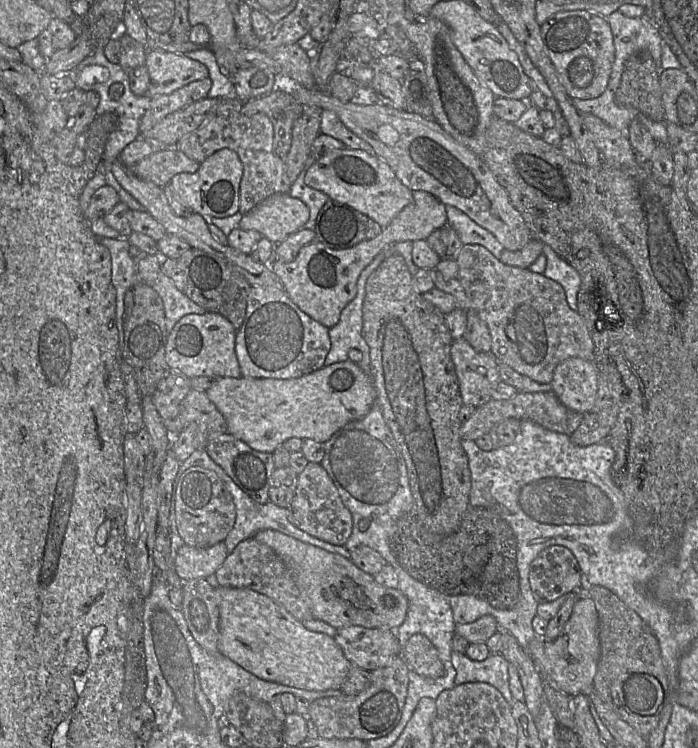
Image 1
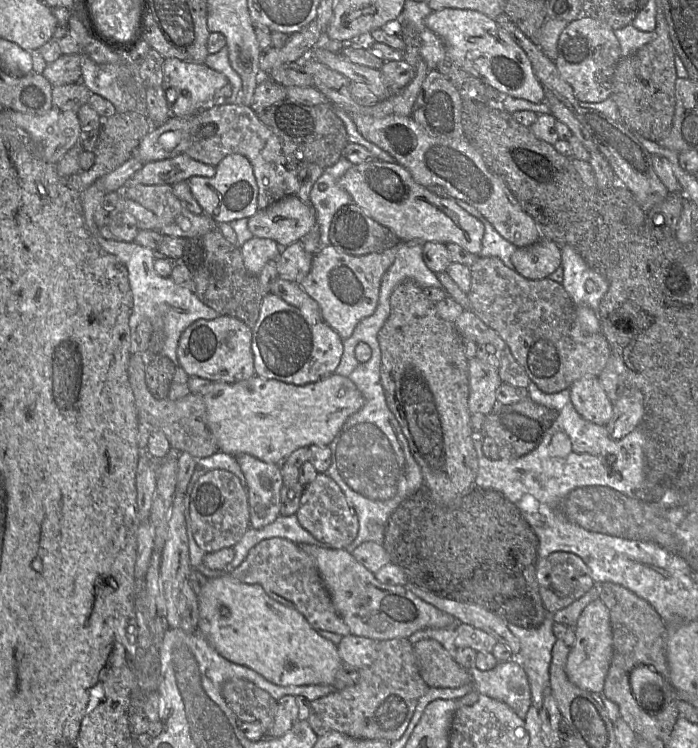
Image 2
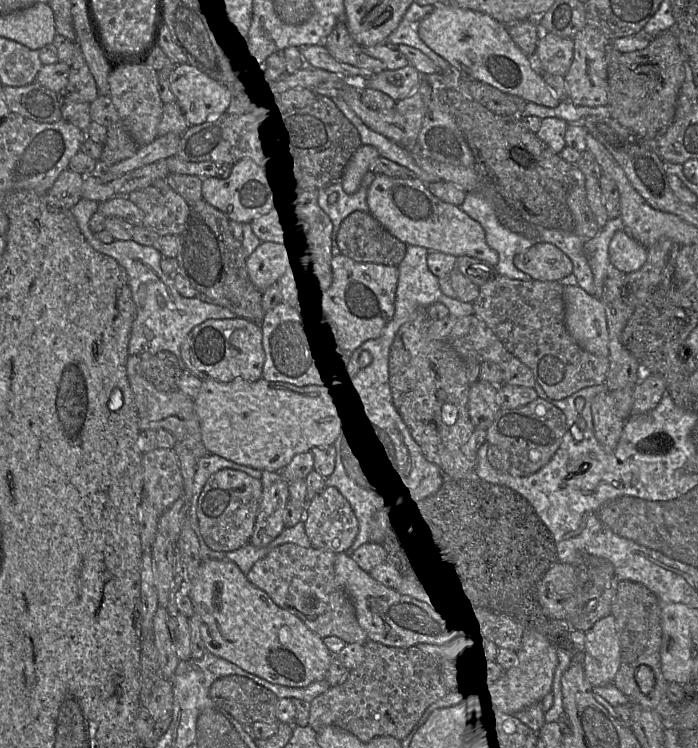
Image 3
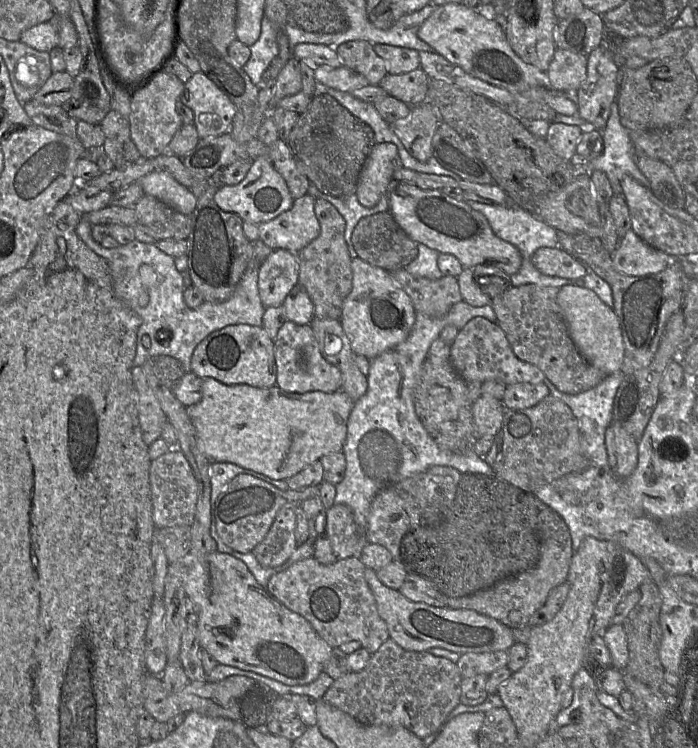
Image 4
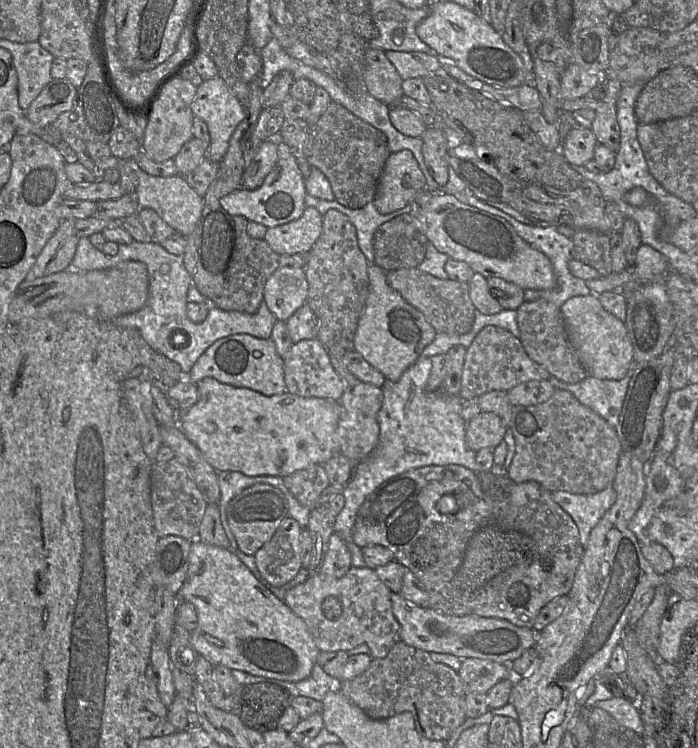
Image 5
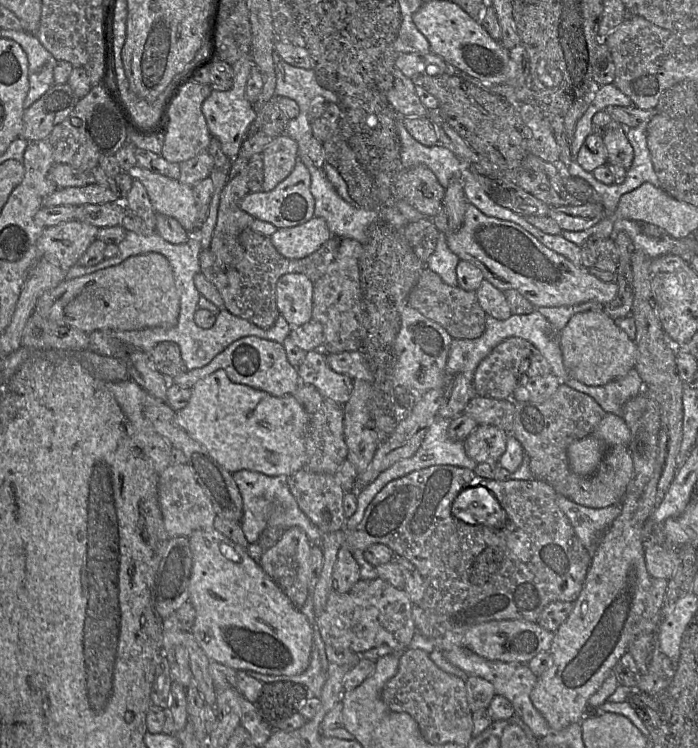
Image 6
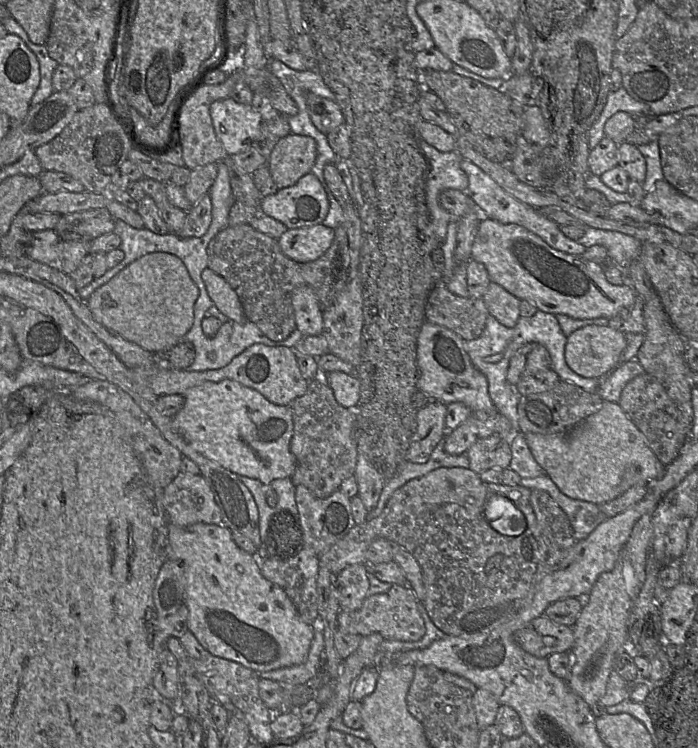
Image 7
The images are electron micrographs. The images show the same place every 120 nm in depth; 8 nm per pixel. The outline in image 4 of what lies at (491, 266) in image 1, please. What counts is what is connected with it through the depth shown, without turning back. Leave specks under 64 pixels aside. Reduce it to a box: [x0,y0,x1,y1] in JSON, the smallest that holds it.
[490,284,607,394]

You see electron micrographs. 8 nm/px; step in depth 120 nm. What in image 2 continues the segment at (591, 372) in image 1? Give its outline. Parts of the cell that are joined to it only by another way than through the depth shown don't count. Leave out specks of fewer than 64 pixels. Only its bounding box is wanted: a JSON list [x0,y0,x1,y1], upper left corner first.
[569,377,613,426]

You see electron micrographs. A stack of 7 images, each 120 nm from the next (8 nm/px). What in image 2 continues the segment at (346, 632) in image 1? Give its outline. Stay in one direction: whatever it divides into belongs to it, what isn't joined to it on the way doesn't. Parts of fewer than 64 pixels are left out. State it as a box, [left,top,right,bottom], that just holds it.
[337,634,379,669]

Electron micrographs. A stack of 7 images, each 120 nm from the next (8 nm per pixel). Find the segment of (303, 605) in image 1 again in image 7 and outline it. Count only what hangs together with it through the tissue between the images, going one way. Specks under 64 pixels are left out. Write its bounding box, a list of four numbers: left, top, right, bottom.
[337,585,425,641]

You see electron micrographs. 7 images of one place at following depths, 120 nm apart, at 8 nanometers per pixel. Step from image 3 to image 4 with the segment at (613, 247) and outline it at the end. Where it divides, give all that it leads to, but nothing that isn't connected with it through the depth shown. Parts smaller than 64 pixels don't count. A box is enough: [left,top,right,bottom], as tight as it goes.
[611,230,673,276]

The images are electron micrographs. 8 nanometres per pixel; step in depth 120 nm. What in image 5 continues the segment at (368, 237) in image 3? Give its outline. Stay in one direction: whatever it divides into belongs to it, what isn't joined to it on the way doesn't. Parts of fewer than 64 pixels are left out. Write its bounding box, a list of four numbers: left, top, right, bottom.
[373,216,427,272]

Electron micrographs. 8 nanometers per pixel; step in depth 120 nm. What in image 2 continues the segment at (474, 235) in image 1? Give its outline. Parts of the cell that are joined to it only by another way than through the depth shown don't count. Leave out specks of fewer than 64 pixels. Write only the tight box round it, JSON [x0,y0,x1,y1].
[454,200,518,269]

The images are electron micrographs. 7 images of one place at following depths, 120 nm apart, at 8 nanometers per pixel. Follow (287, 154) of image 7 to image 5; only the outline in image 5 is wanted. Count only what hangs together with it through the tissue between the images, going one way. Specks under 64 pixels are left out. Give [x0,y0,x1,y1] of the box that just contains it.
[242,139,279,190]

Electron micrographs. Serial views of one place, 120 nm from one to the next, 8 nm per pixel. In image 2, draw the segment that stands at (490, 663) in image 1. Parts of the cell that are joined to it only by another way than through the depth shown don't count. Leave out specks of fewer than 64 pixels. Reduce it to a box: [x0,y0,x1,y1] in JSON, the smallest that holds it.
[468,657,532,719]

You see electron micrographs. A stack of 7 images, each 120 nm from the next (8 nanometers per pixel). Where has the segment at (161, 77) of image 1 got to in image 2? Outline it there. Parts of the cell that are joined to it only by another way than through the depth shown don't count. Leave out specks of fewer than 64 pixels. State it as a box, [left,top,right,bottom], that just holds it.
[161,58,228,117]

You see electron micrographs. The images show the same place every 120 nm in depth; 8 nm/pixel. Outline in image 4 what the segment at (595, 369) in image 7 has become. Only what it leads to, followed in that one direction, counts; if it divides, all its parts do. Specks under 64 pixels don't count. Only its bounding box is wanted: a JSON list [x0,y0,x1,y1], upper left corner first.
[557,285,624,374]

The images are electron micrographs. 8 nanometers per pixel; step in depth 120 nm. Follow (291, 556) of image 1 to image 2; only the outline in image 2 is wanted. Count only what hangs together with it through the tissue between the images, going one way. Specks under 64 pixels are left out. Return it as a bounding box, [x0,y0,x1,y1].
[296,544,458,641]

